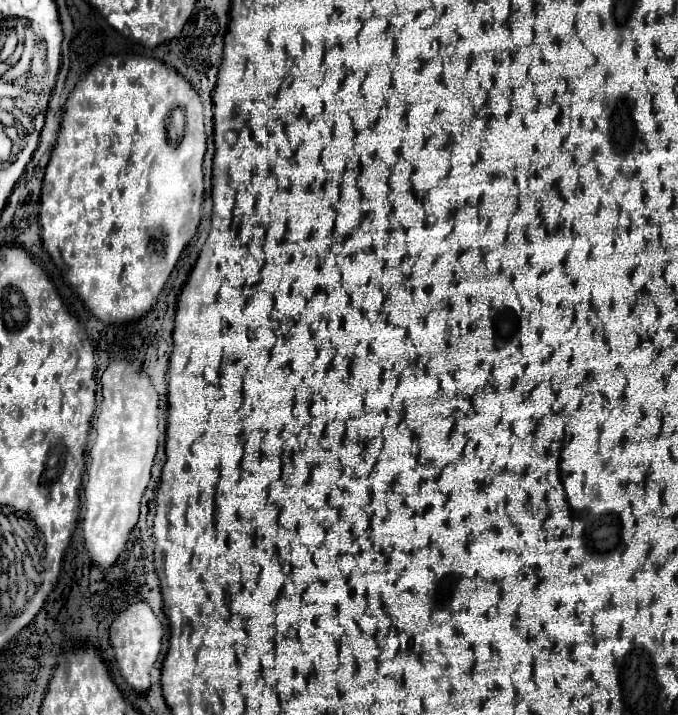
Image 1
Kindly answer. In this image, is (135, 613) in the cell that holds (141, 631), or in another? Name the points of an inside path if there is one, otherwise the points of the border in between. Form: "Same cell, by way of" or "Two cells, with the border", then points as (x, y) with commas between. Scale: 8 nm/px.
Same cell, by way of (137, 622)

